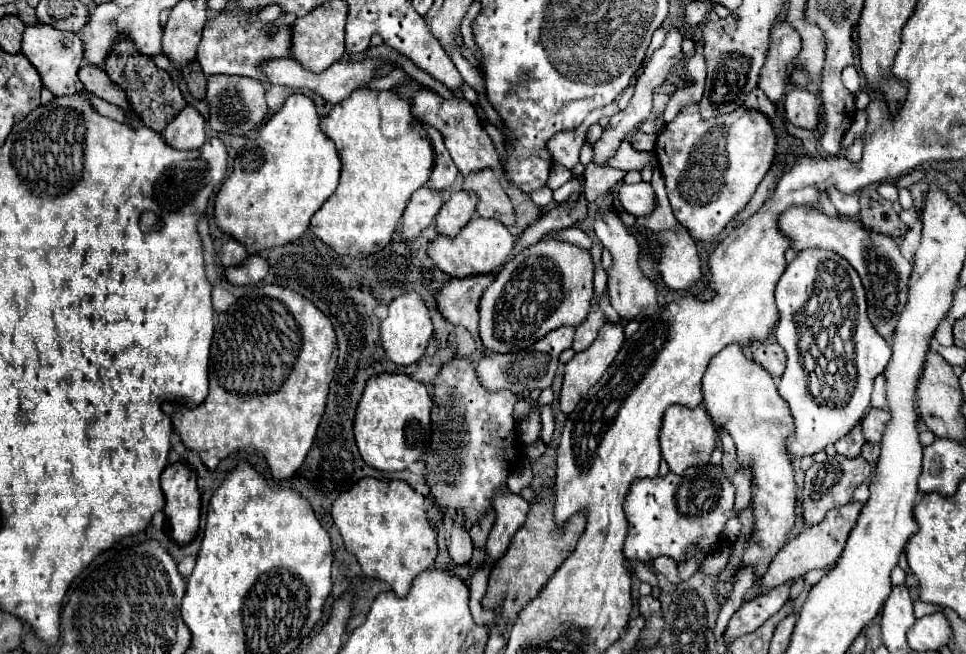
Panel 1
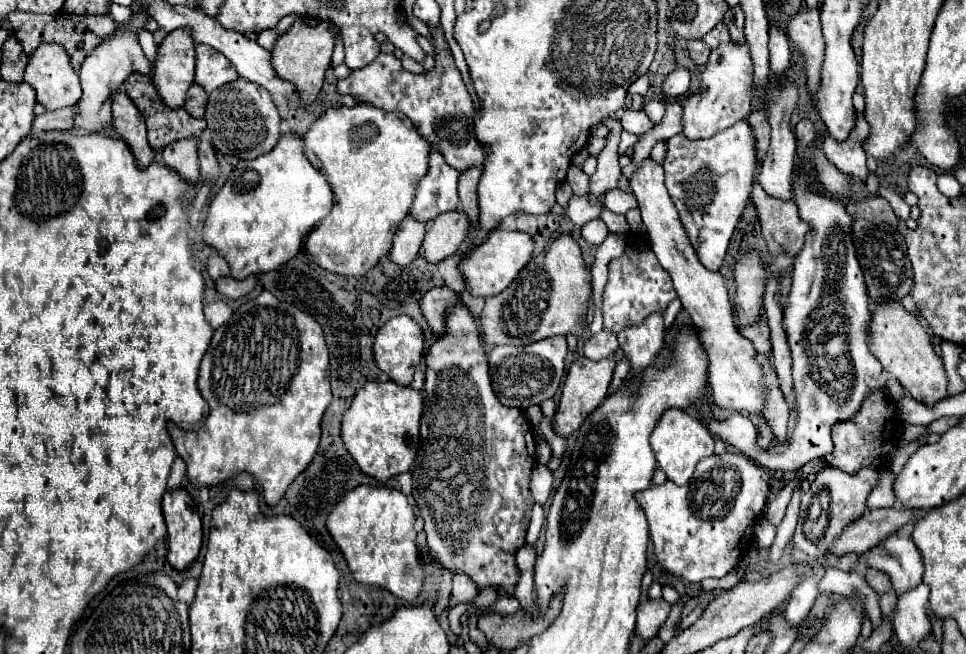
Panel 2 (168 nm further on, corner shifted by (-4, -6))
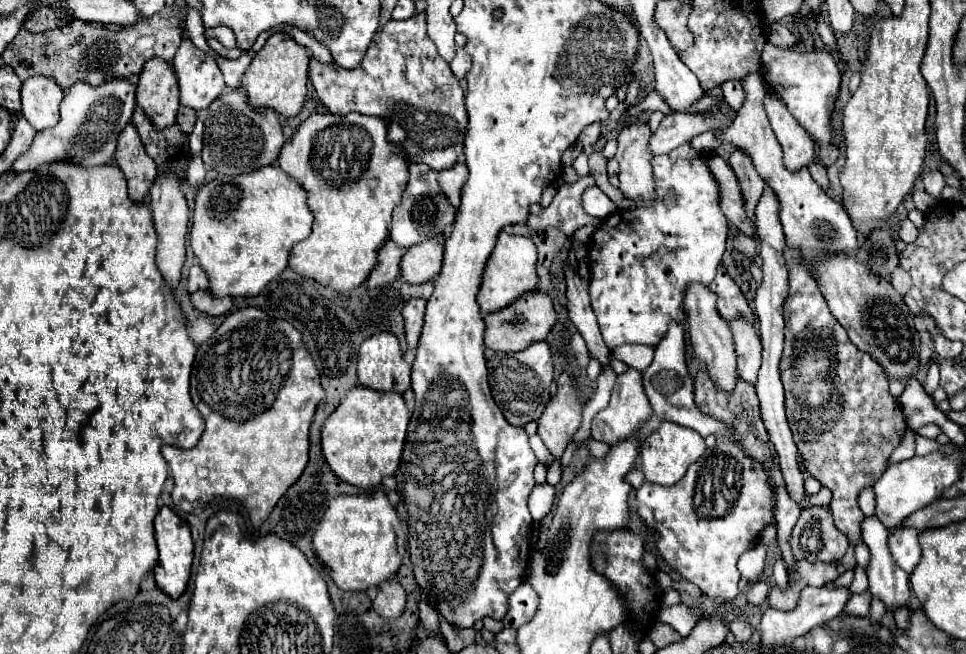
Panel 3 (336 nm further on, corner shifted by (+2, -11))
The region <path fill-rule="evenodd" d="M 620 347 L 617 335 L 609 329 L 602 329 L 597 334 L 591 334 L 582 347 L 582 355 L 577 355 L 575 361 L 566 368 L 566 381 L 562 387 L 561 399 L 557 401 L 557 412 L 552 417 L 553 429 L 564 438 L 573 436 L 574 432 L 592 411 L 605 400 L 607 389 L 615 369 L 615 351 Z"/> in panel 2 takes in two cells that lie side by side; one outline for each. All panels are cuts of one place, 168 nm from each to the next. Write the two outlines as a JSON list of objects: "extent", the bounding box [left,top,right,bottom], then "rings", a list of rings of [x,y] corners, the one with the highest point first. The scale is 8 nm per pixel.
[{"extent":[582,329,620,361],"rings":[[[602,329],[597,334],[591,334],[582,347],[582,356],[598,361],[608,355],[615,354],[620,347],[617,335],[609,329]]]},{"extent":[552,354,616,438],"rings":[[[615,354],[605,359],[594,361],[582,355],[577,355],[575,361],[566,368],[566,381],[562,387],[561,399],[557,401],[557,412],[552,417],[553,429],[564,438],[573,436],[574,432],[592,411],[605,400],[607,389],[613,377],[616,358]]]}]

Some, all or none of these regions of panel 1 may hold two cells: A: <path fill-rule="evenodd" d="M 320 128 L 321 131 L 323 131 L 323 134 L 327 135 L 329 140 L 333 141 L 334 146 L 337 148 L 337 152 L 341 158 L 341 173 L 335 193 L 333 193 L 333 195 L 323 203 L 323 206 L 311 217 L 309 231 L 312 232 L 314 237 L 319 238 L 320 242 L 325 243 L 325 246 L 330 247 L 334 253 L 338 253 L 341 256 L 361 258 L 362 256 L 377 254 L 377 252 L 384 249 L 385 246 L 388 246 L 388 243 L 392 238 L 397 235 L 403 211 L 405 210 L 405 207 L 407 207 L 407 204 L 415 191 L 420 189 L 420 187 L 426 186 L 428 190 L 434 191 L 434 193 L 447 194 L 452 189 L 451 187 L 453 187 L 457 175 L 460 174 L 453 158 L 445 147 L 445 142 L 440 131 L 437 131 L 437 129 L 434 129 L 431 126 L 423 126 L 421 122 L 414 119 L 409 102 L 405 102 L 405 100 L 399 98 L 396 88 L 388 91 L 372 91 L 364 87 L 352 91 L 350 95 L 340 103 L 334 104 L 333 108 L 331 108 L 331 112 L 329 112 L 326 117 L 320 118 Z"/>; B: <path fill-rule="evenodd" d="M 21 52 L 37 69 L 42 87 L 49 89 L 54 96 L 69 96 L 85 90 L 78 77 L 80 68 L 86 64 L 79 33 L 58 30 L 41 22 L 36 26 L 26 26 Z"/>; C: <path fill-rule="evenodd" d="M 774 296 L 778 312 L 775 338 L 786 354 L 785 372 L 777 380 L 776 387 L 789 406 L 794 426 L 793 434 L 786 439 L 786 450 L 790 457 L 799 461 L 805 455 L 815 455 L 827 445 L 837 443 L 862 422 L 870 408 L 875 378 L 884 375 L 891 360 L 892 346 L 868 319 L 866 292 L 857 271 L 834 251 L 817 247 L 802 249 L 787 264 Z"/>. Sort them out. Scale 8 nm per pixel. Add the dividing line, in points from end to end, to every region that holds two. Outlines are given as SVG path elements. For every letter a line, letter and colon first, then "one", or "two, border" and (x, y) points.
A: two, border (427, 127), (425, 130), (433, 151), (433, 165), (426, 185)
B: one
C: one

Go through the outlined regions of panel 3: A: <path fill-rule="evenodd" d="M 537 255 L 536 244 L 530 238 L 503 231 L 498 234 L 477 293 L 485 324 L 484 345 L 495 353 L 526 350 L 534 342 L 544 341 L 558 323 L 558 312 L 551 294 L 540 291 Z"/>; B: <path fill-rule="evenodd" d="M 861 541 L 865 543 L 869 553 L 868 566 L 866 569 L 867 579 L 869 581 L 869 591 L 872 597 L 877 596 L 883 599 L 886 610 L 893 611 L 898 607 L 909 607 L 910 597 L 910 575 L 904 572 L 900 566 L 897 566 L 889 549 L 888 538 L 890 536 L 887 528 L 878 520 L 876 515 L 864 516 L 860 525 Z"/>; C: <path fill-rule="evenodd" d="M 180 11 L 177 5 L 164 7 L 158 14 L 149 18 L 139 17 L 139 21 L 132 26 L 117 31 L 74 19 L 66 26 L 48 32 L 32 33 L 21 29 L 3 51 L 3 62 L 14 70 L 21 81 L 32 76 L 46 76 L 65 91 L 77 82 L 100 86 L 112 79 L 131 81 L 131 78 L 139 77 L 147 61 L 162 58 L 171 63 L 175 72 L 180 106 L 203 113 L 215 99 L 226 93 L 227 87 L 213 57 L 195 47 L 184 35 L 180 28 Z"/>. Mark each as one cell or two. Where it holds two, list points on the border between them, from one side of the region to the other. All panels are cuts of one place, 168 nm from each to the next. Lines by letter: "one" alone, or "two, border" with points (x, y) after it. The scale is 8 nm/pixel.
A: two, border (539, 291), (529, 290), (515, 301), (500, 309), (490, 311), (483, 316)
B: one
C: two, border (183, 34), (177, 48), (170, 62)

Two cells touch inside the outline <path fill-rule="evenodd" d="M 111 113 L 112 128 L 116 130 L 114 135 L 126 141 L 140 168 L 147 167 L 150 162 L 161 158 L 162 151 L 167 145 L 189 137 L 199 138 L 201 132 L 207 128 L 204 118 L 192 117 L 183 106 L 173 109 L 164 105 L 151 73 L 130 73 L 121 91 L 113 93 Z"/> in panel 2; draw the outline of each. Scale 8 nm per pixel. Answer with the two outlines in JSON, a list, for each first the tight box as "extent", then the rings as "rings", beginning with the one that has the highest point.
[{"extent":[121,73,207,158],"rings":[[[130,73],[129,78],[125,79],[121,91],[131,98],[131,101],[137,106],[137,110],[141,112],[141,116],[144,117],[149,145],[158,158],[161,158],[162,151],[167,145],[189,137],[199,138],[201,132],[207,128],[204,118],[192,117],[183,106],[173,109],[164,105],[153,83],[151,73]]]},{"extent":[111,92,158,168],"rings":[[[125,92],[113,93],[111,113],[112,128],[116,130],[114,135],[126,141],[140,168],[147,167],[150,162],[158,159],[149,145],[144,117]]]}]

